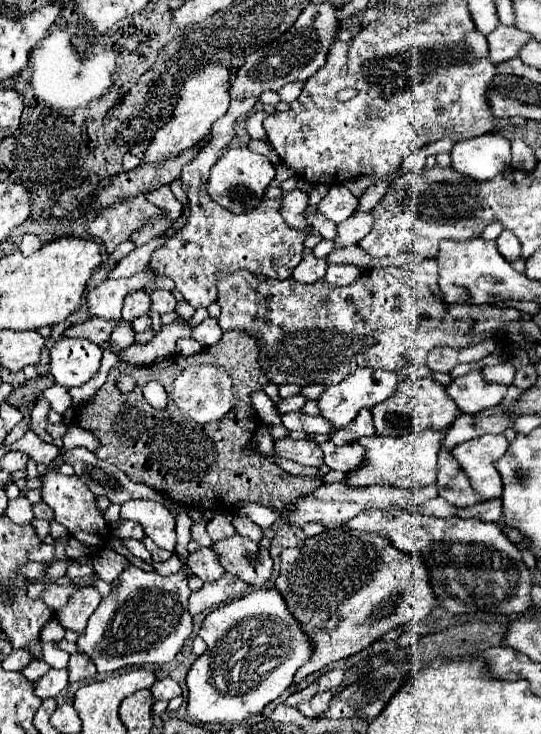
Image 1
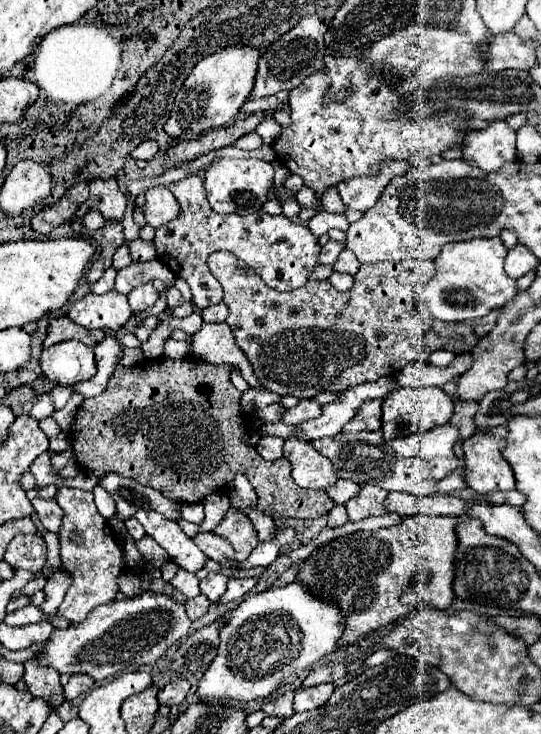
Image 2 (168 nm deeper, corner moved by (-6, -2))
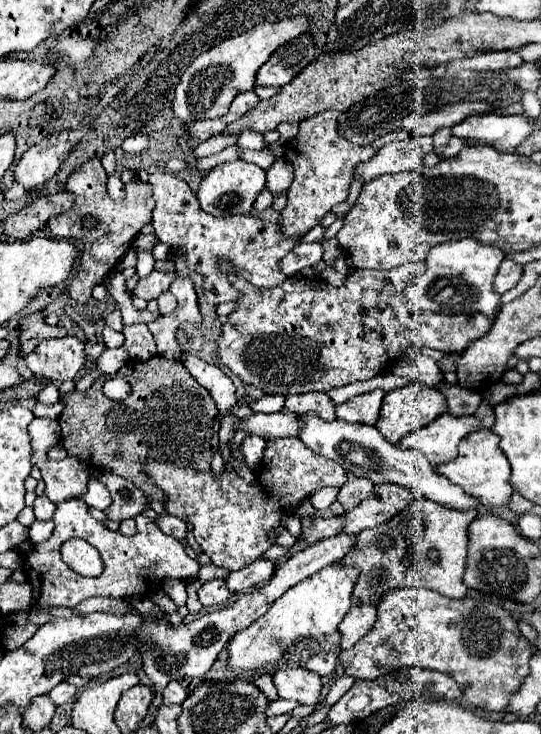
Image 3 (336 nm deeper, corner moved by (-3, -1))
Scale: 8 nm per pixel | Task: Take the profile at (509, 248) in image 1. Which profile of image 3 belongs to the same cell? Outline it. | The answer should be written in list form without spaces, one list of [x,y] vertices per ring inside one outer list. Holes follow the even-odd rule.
[[[505,257],[503,263],[501,263],[501,267],[499,267],[499,271],[497,271],[495,283],[493,283],[495,293],[503,295],[505,291],[513,289],[519,283],[521,275],[523,275],[523,267],[519,263],[515,263],[515,261],[511,261],[511,259]]]

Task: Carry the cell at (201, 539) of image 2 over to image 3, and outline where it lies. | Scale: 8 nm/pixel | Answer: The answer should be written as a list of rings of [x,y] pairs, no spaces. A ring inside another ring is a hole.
[[[159,515],[155,521],[157,521],[157,527],[159,527],[163,533],[173,535],[173,537],[177,537],[177,539],[185,539],[185,535],[187,535],[187,525],[185,525],[179,517],[175,517],[175,515]]]

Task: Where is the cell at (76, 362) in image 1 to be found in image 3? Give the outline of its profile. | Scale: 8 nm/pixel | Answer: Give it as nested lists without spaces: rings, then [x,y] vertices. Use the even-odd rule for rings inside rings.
[[[77,337],[41,341],[25,357],[25,363],[37,377],[47,379],[51,383],[75,379],[75,375],[85,365],[83,341],[79,341]]]

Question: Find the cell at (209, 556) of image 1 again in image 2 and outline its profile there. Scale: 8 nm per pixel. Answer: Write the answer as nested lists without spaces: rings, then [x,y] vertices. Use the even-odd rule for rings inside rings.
[[[210,572],[204,580],[200,580],[200,590],[210,598],[210,602],[216,602],[220,594],[226,590],[228,576],[224,572]]]

